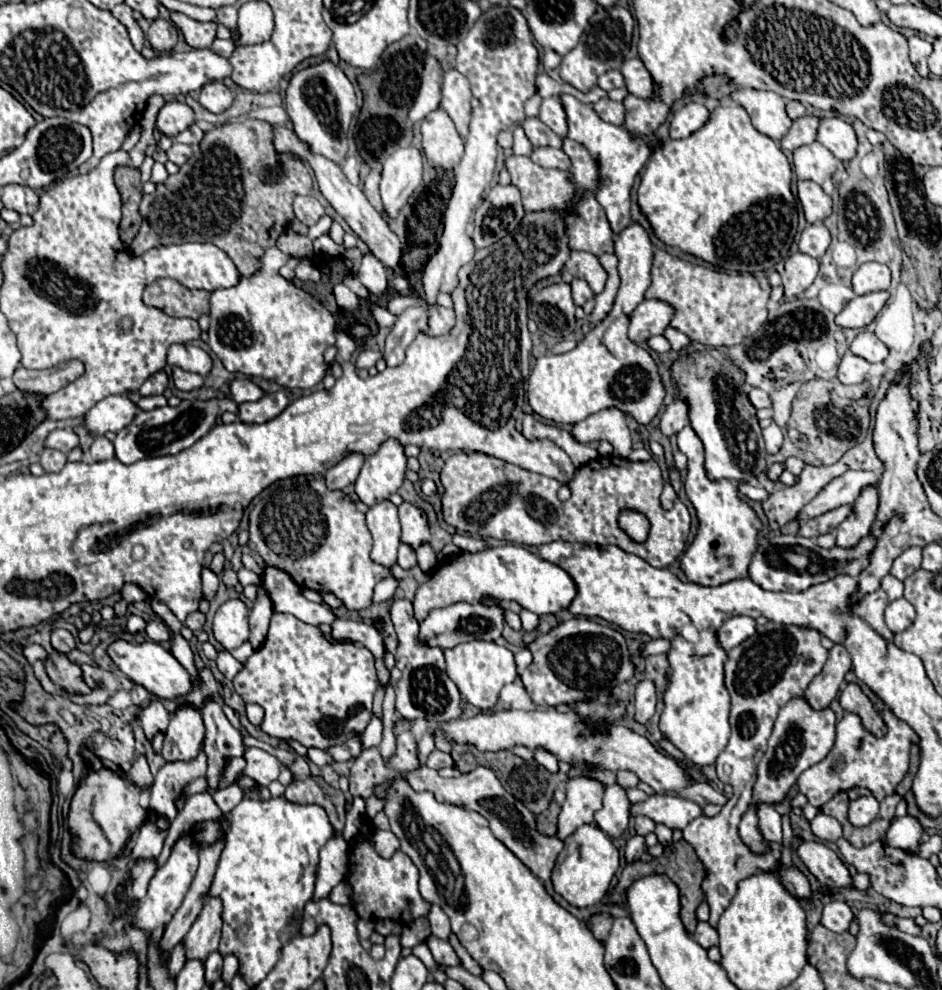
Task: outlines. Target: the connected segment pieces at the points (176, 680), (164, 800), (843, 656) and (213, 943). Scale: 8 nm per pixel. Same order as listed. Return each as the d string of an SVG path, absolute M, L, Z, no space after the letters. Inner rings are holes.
M124 640L114 642L108 646L108 654L114 660L114 664L130 678L134 684L142 684L146 690L150 690L154 696L164 700L174 700L178 696L184 696L192 692L192 678L186 672L186 668L160 644L156 642L144 642L144 644L130 644Z
M200 750L200 756L196 756L196 760L182 764L170 764L170 762L164 764L154 778L150 810L154 814L166 816L168 820L174 820L178 814L176 800L182 798L184 788L196 778L204 776L204 772L206 772L204 750Z
M834 646L830 650L828 662L822 668L822 672L810 682L810 686L804 690L802 698L814 708L814 710L824 710L828 704L836 698L840 684L850 670L850 654L844 650L844 646Z
M208 900L196 918L192 930L184 936L182 944L186 950L186 960L200 960L204 962L208 954L218 948L220 942L220 900Z

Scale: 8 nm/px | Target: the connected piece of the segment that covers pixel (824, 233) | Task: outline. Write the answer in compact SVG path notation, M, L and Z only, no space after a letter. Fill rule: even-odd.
M824 222L808 224L800 236L800 252L822 258L826 248L830 246L830 232Z

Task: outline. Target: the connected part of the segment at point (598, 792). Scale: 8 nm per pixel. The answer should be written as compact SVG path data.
M574 778L566 780L566 802L558 816L558 832L560 840L566 840L576 828L590 824L594 812L602 808L604 786L592 778Z

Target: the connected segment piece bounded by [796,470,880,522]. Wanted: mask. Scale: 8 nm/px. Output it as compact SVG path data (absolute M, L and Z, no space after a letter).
M848 470L842 476L834 478L830 484L826 484L820 490L820 494L798 512L796 520L804 522L808 518L820 516L834 508L852 504L852 500L856 500L856 496L860 494L860 488L864 488L864 484L878 484L878 482L880 482L880 474Z

